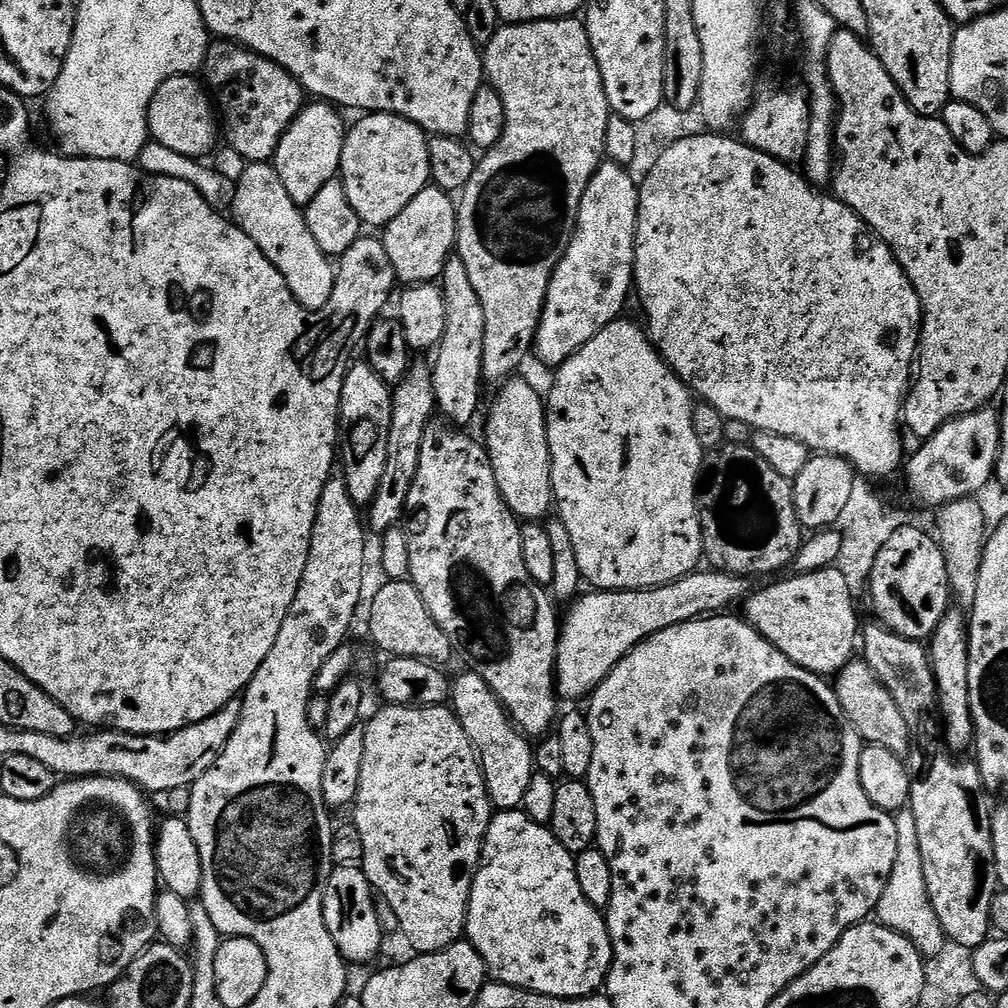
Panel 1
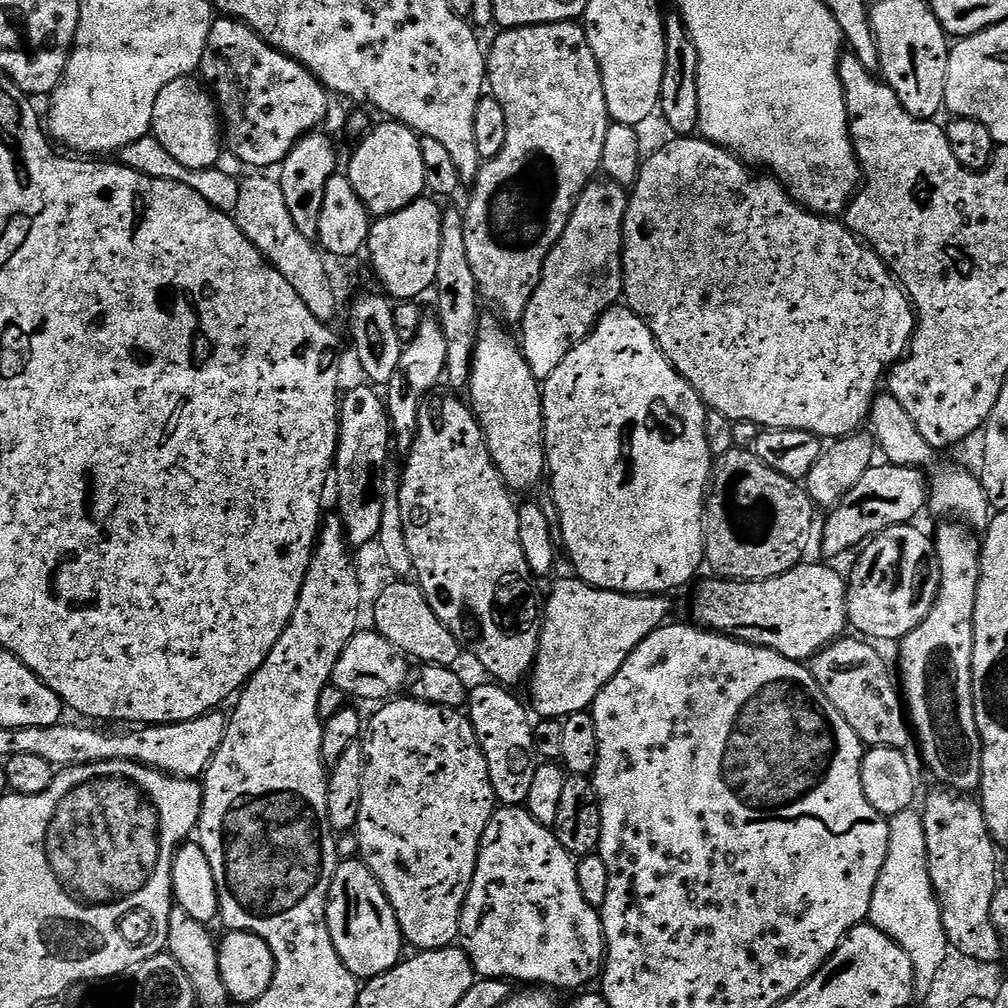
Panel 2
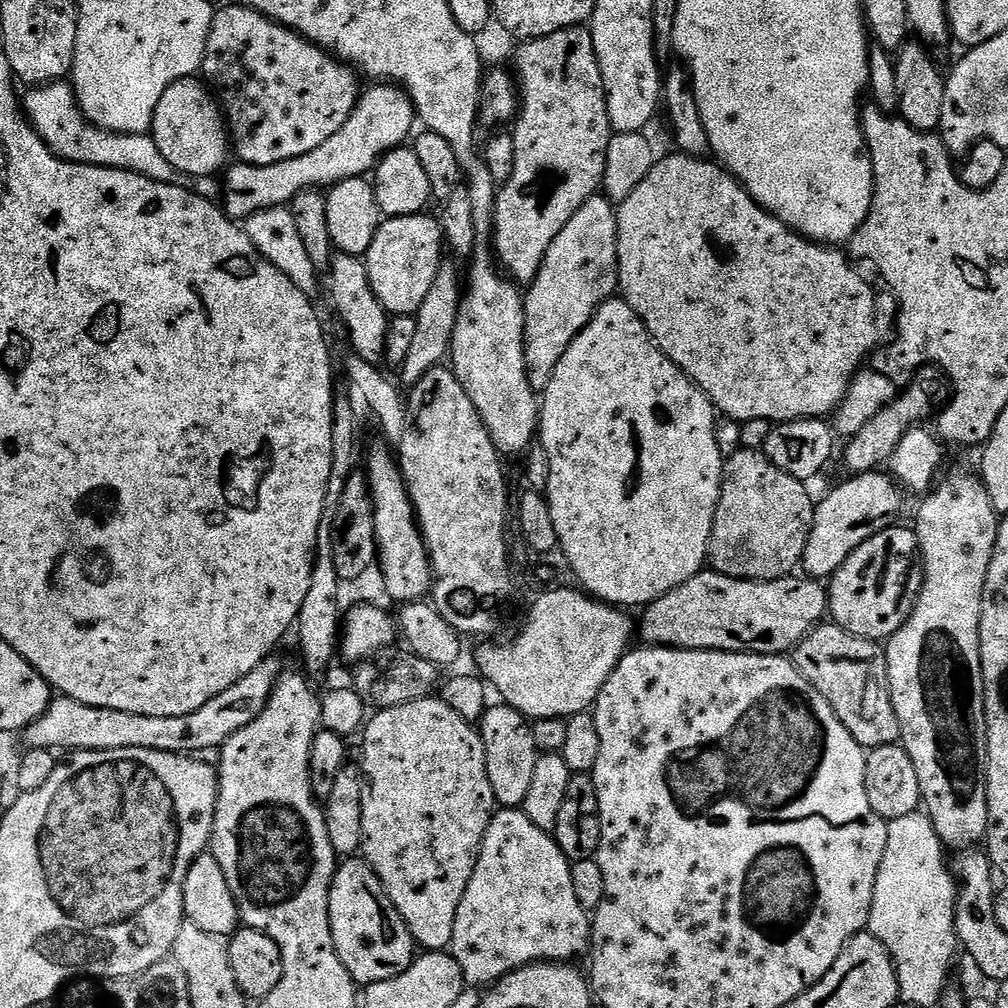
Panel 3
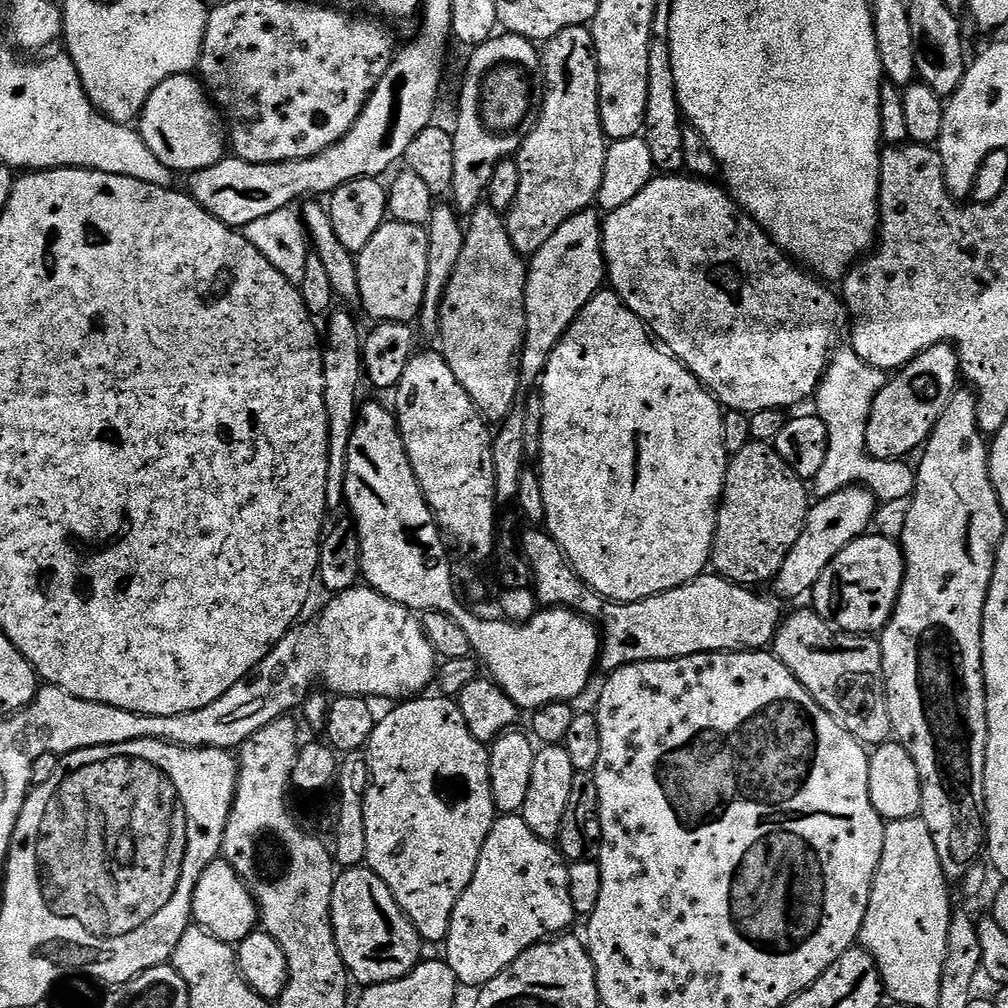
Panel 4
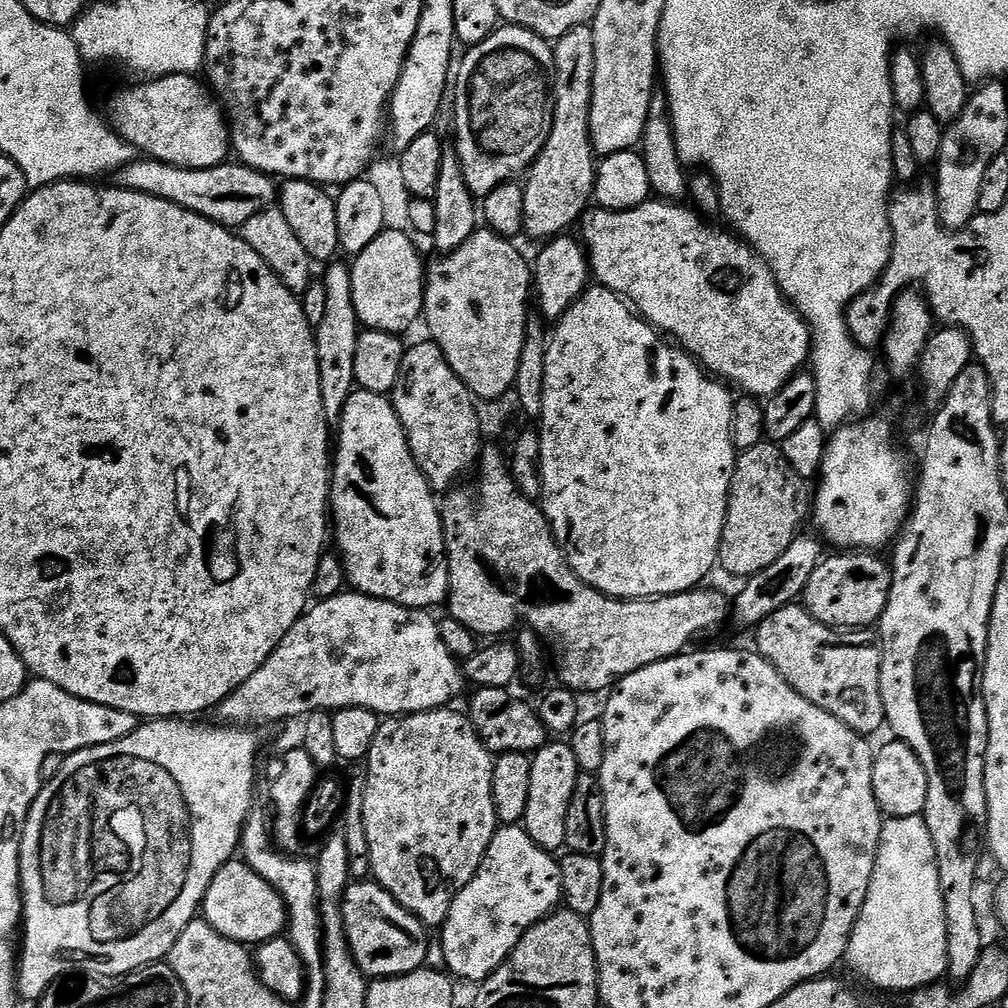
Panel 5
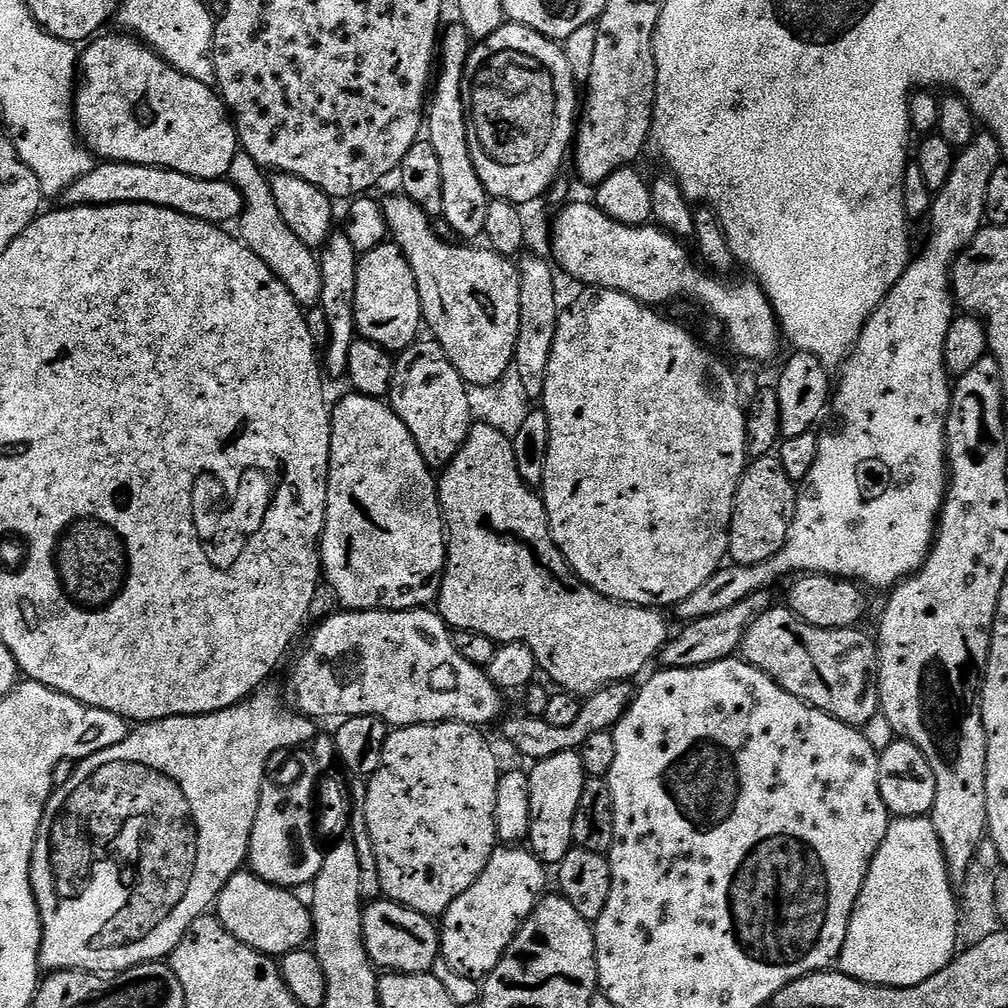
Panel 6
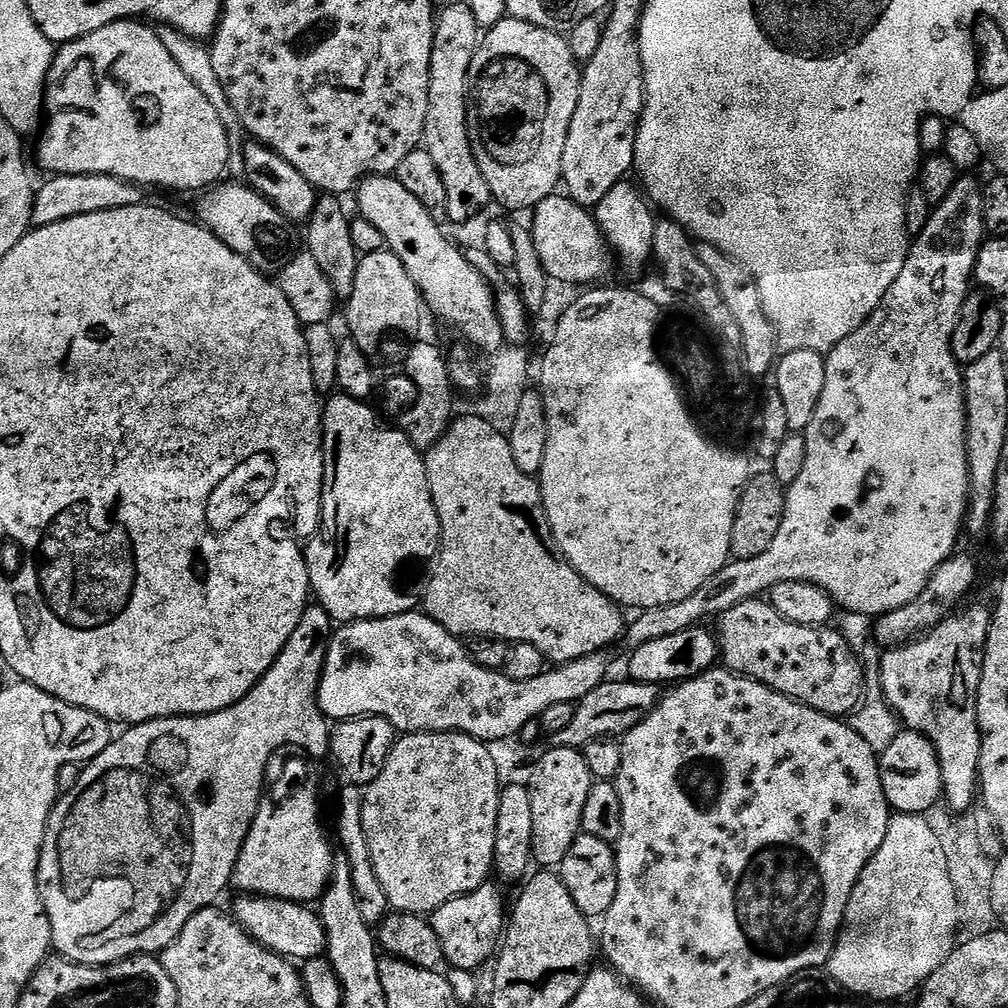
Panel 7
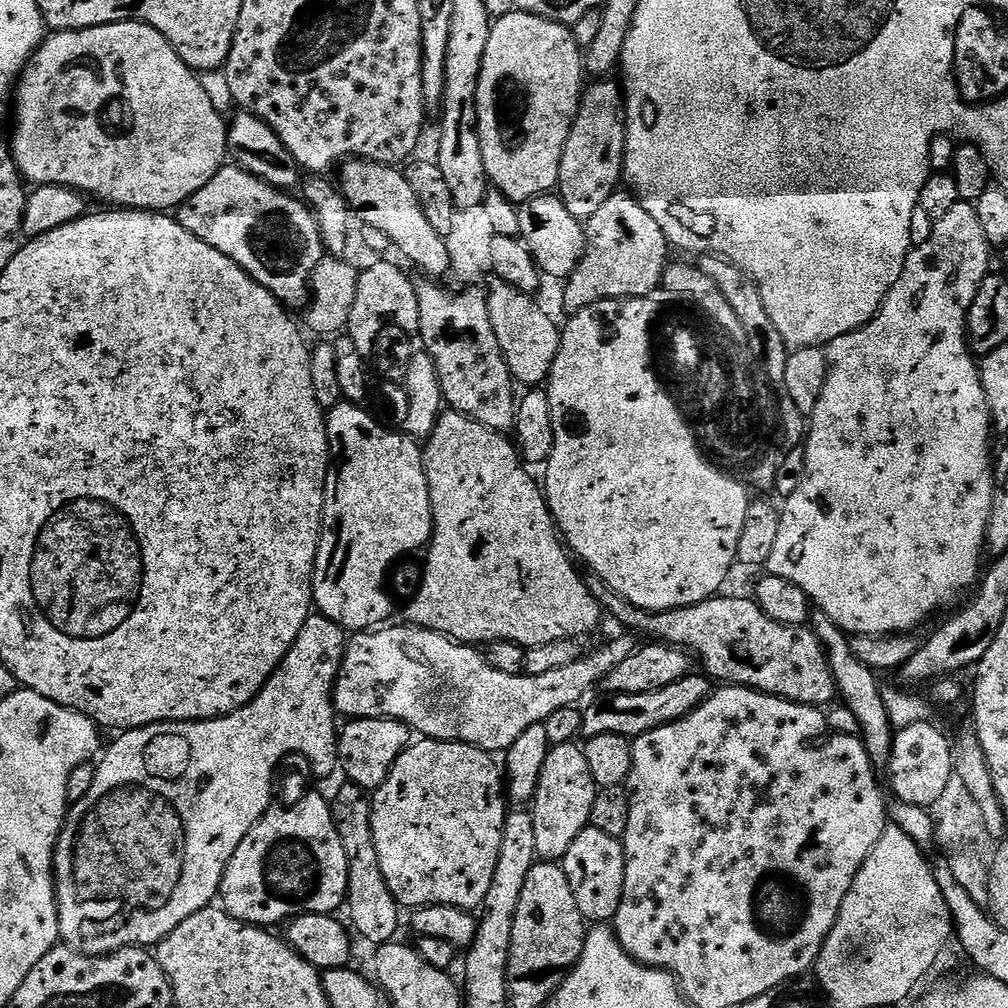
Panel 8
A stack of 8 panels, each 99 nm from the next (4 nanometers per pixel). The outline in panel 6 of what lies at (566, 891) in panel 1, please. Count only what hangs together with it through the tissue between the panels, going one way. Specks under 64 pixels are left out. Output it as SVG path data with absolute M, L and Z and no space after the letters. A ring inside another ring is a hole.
M500 846L492 853L490 862L486 862L486 870L478 874L474 886L454 902L444 911L442 919L439 921L440 929L440 954L443 963L448 963L448 968L452 972L457 972L460 976L480 976L487 977L489 972L498 966L498 962L506 954L512 939L518 934L518 930L526 922L526 918L536 909L536 901L545 895L548 884L548 876L545 865L540 863L537 856L524 846Z

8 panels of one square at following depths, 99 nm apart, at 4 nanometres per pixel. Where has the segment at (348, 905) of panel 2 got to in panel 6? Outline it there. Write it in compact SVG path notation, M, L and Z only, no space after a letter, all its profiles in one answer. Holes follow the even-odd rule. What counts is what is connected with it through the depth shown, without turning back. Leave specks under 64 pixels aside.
M387 898L373 900L362 914L362 934L366 954L377 969L389 972L431 973L441 959L440 929L429 917L418 914Z

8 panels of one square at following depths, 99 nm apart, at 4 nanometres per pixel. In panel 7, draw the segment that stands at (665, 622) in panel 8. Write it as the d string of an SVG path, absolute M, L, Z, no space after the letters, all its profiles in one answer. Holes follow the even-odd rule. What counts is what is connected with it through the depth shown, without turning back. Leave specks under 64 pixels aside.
M760 598L726 610L717 624L714 631L720 642L720 660L729 672L749 676L807 708L837 718L847 718L865 696L857 649L832 626L798 626L798 622L782 618L771 603Z

